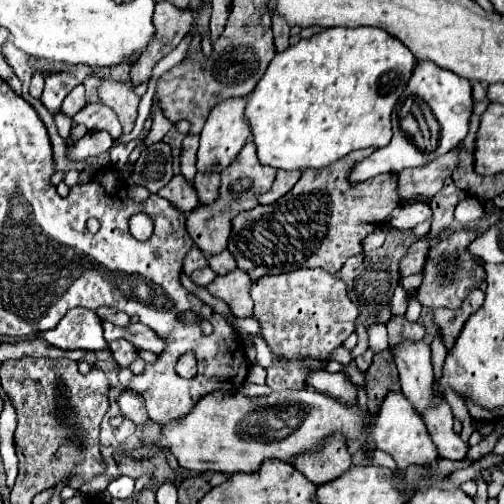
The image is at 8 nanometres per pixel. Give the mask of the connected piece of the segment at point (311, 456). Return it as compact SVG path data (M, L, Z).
M332 434L324 440L320 450L302 452L290 458L290 464L318 486L344 474L352 466L352 456L346 448L346 442L342 442L338 434Z

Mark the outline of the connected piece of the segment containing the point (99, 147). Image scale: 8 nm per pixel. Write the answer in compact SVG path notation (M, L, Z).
M94 130L88 132L84 138L80 138L72 148L68 148L68 156L72 160L88 160L94 156L100 156L112 148L114 140L108 132L104 130Z

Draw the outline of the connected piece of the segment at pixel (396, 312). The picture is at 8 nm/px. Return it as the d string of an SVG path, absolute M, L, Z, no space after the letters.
M398 284L396 292L394 292L394 298L392 298L392 318L394 316L402 316L406 312L406 306L408 306L408 294L404 292L404 288Z

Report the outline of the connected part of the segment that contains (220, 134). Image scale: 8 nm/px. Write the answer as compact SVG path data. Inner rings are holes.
M232 98L232 100L224 100L210 112L210 116L200 132L200 148L196 154L198 172L202 172L202 174L222 172L238 156L238 152L242 150L242 146L246 144L246 140L250 136L248 124L244 124L244 104L246 104L246 98Z

